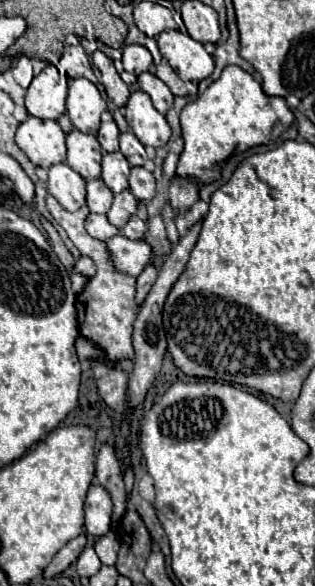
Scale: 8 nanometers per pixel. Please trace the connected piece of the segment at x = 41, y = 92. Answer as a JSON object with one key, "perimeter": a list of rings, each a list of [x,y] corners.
{"perimeter":[[[47,65],[33,77],[25,95],[25,107],[33,117],[59,119],[65,113],[65,99],[67,79],[59,75],[55,65]]]}

